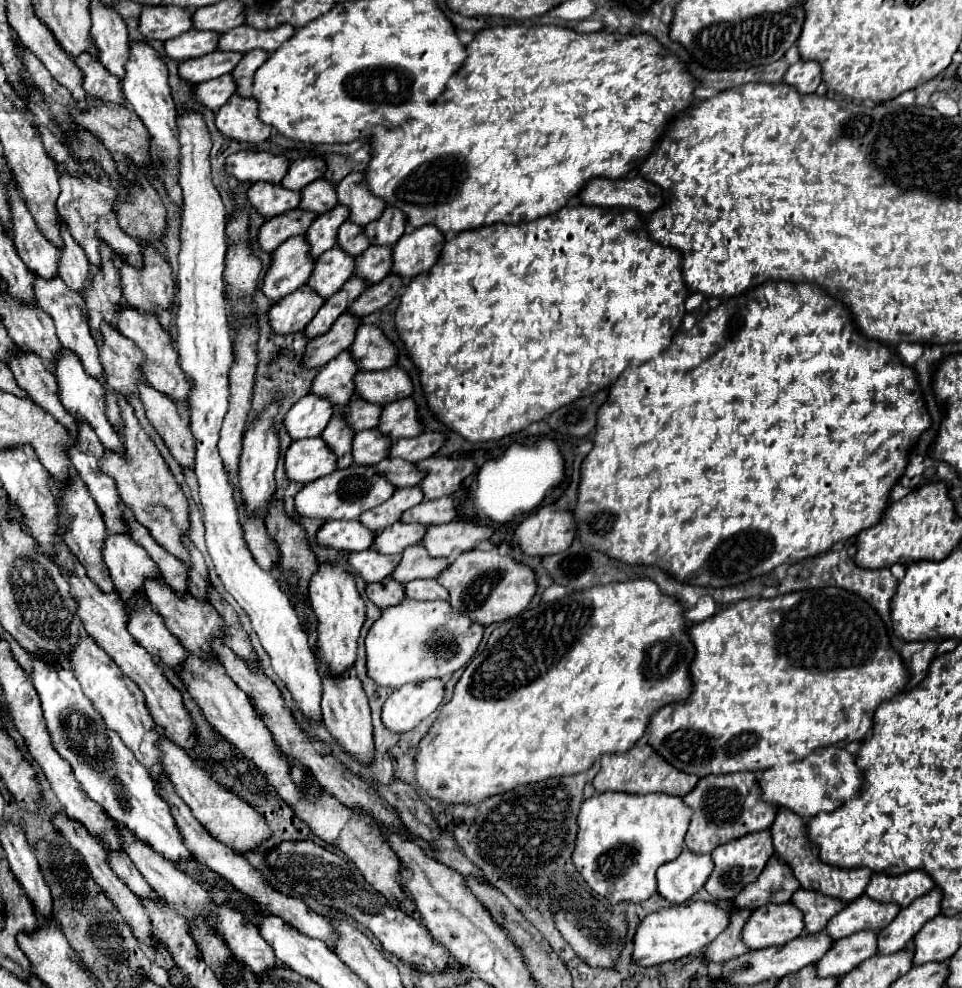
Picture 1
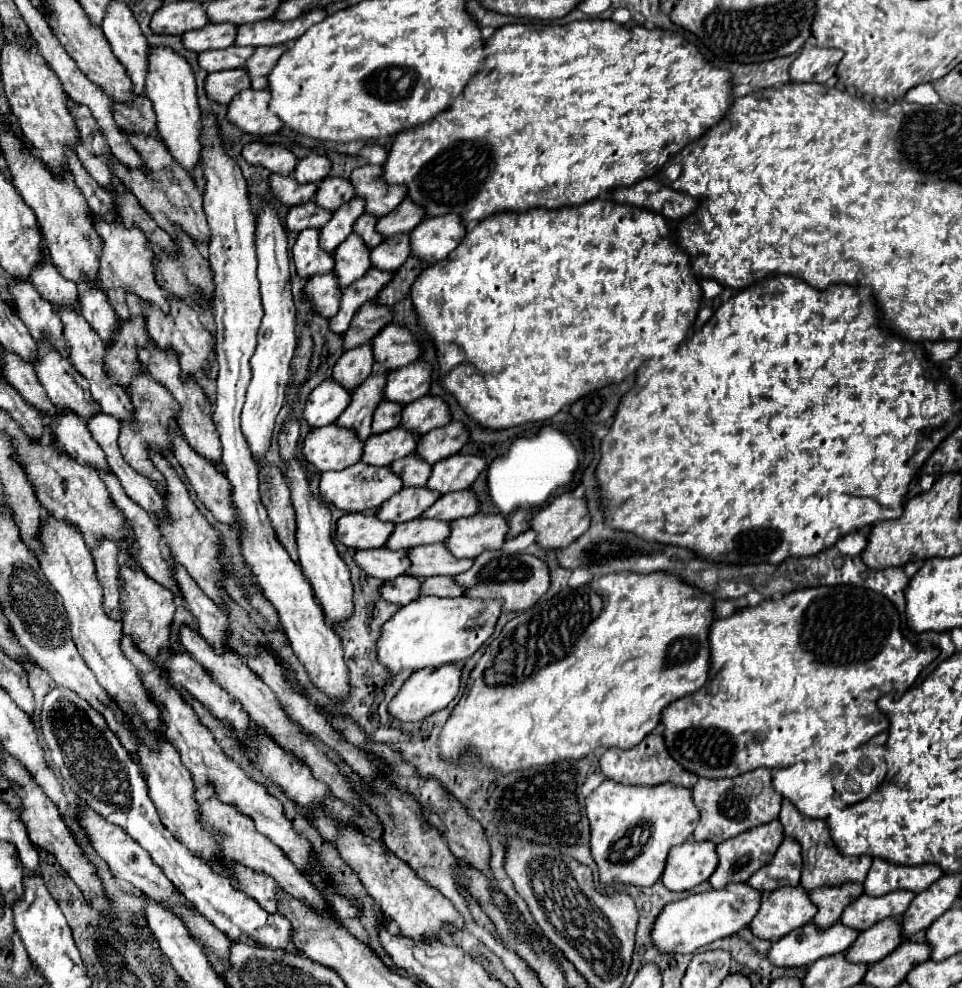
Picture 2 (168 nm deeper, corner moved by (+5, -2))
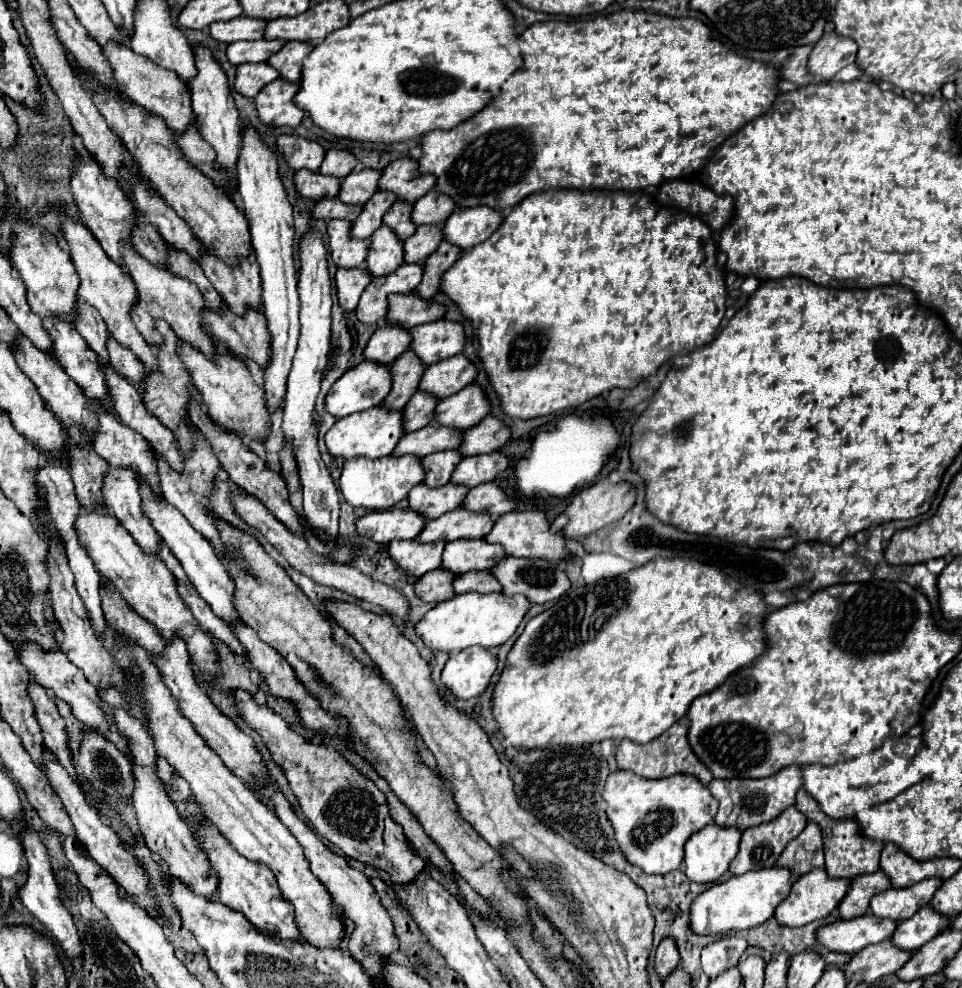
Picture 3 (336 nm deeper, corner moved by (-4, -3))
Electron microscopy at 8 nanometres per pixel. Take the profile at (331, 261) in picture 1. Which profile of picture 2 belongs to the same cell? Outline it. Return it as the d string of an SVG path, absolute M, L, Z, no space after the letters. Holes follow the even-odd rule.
M350 233L348 239L334 251L334 275L338 279L338 287L344 289L356 279L360 279L372 265L370 265L370 249L364 241Z

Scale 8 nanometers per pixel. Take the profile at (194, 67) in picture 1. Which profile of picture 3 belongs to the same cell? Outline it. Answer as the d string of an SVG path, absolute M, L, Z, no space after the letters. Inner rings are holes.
M241 40L235 44L229 44L227 58L231 64L239 66L245 62L267 62L275 52L283 48L285 40Z

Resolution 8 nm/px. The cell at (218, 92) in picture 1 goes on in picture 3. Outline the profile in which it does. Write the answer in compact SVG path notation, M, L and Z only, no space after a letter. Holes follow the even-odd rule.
M241 64L237 68L237 78L235 78L235 90L241 92L243 96L257 96L263 86L273 82L279 76L275 68L269 64Z

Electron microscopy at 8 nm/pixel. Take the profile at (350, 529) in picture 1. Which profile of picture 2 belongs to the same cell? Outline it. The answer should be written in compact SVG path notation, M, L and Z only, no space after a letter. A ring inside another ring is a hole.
M348 513L338 519L336 539L352 549L376 549L384 547L392 529L392 523L384 523L374 515Z

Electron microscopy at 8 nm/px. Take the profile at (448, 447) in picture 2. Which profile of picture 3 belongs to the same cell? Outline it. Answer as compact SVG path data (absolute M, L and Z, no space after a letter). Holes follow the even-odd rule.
M485 416L481 424L465 430L463 444L459 446L459 450L463 452L463 456L487 454L503 448L509 440L511 440L511 428L495 416Z

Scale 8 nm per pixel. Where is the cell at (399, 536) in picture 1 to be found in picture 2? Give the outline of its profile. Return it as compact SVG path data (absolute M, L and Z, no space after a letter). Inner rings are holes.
M414 519L406 523L398 523L386 541L386 547L392 551L398 549L410 549L418 545L432 545L440 543L448 537L450 527L444 521L436 519Z

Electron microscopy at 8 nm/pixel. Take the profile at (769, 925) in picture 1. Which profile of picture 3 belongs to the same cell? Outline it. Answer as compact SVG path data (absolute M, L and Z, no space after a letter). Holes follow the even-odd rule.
M817 868L817 870L811 870L807 872L805 876L801 876L793 888L791 888L791 894L787 900L783 900L777 910L775 910L775 918L779 924L783 926L789 926L789 928L795 928L795 926L805 926L813 920L819 920L819 918L825 918L829 916L837 906L839 902L843 900L843 896L849 892L851 888L851 880L849 878L843 878L843 880L835 880L831 876L825 874L825 868Z

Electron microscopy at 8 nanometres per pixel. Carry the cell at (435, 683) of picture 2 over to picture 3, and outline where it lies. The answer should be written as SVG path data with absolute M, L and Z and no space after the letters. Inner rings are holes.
M471 646L463 652L451 654L443 668L441 682L445 682L457 698L475 698L485 692L495 670L497 656L487 648Z

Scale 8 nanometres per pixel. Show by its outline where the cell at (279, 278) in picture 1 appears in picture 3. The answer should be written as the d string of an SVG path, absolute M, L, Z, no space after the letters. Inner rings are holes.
M331 220L327 228L331 256L339 268L359 268L361 264L365 264L367 248L371 246L371 238L369 240L351 238L349 228L351 228L349 220Z

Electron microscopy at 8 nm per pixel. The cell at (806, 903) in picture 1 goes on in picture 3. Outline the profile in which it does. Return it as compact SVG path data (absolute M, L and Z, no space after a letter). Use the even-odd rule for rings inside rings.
M881 870L873 872L873 874L863 874L857 876L851 884L851 890L847 892L847 896L843 898L843 902L839 904L839 914L843 920L849 918L857 918L863 916L869 910L869 902L875 894L883 892L891 888L891 884L887 884L887 876L883 876Z

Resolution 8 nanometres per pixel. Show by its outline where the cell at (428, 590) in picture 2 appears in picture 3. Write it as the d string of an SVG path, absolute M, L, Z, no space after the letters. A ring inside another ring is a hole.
M475 570L467 572L455 578L453 582L457 594L469 594L469 592L479 592L479 594L489 594L489 592L501 592L501 584L491 576L489 570Z

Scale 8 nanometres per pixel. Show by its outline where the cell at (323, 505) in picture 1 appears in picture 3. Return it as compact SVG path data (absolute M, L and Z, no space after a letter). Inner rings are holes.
M389 454L379 460L347 460L341 470L339 486L345 500L351 506L363 506L369 510L387 510L393 508L399 500L403 500L413 486L423 482L423 476L425 472L421 466L421 458Z

